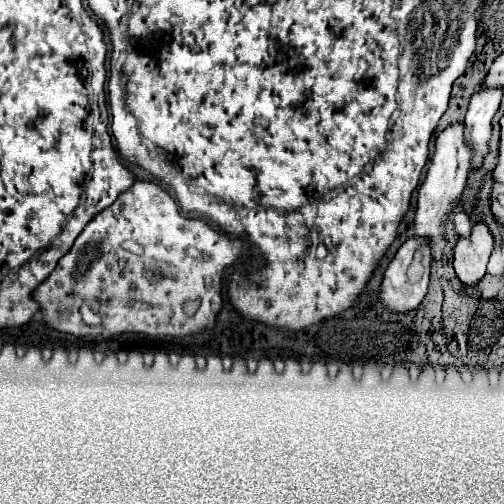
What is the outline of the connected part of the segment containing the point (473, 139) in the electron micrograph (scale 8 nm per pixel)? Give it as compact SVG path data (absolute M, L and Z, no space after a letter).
M485 86L479 88L469 102L465 114L465 138L473 148L471 168L481 168L481 160L487 154L487 142L491 138L491 118L495 116L499 102L503 96L503 88Z

